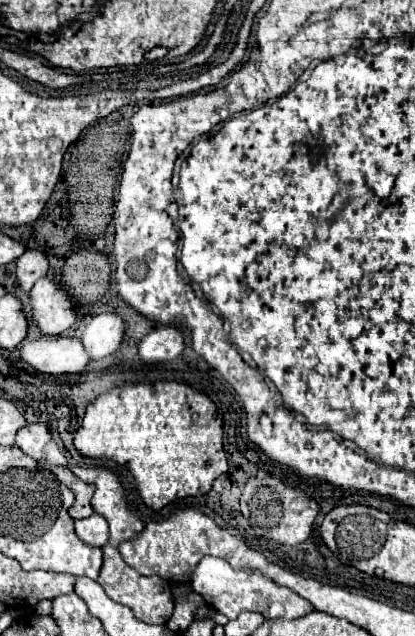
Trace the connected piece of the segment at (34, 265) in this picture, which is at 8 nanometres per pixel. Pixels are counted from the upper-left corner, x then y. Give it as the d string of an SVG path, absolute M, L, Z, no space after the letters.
M26 250L18 260L16 260L16 274L20 288L24 292L30 292L34 282L48 272L48 258L40 250Z

